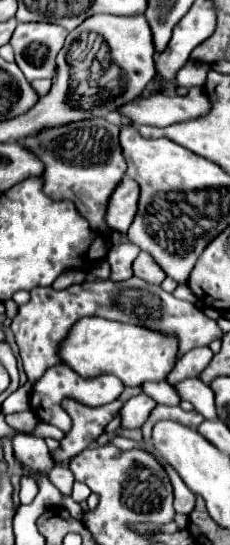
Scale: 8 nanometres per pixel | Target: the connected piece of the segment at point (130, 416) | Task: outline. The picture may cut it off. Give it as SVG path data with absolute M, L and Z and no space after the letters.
M144 393L132 397L122 407L122 427L142 427L156 405L158 403Z

